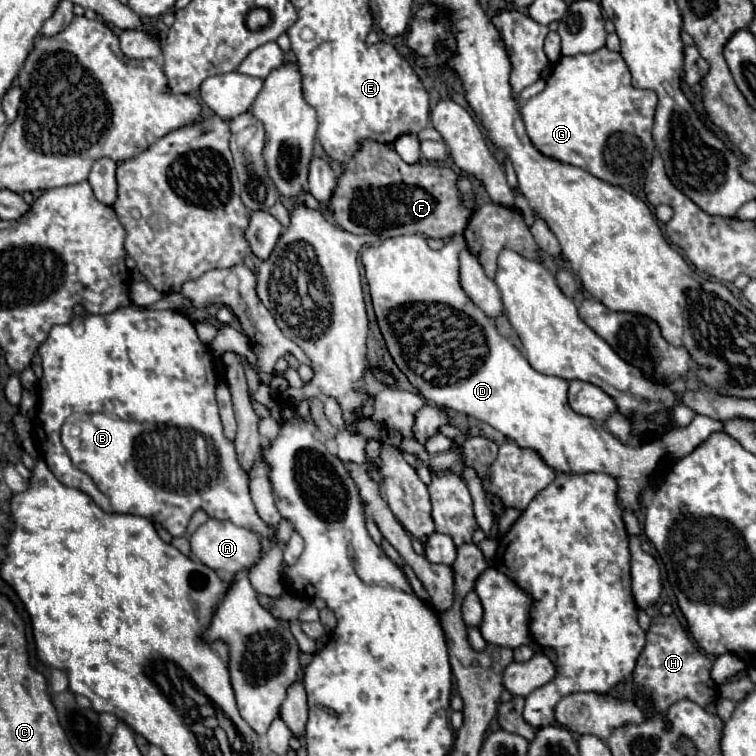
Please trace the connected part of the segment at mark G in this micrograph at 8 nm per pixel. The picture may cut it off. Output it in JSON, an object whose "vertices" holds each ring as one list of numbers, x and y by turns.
{"vertices":[[602,47,588,55,560,57,554,63,550,77,546,79,546,89,536,97,528,99,520,111,526,125,526,133,538,151,562,163,576,165,606,183,626,187,644,179,646,169,650,167,652,153,656,147,652,139,656,105,658,105,658,97,654,91,632,87,630,71,622,55]]}

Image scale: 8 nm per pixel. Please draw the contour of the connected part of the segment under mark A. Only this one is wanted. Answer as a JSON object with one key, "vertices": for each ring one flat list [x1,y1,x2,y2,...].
{"vertices":[[208,519,206,523,202,523,192,535,190,535,190,549,194,553,194,557,198,561,202,561,206,567,218,571,226,571,230,575,234,575,236,571,250,567,254,563,260,561,260,541,258,535,252,533,250,529,244,527,236,527,230,521,220,521,220,519]]}

